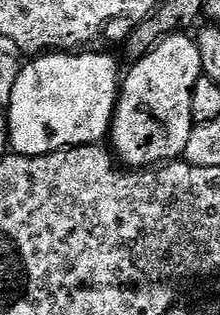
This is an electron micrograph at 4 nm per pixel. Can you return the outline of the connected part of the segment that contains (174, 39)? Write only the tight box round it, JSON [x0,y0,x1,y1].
[111,31,203,169]

